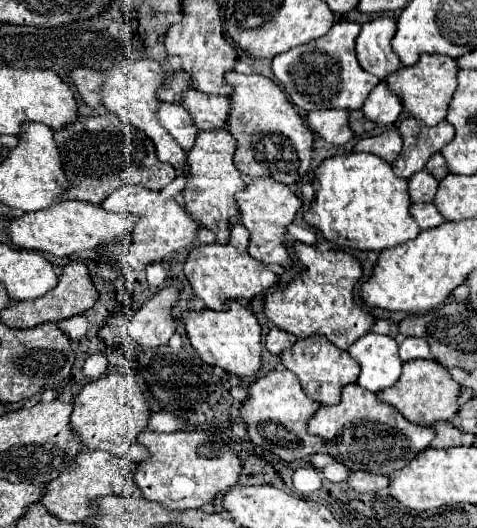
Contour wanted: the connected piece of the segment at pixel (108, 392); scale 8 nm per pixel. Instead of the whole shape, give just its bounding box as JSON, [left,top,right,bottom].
[72,373,150,461]

